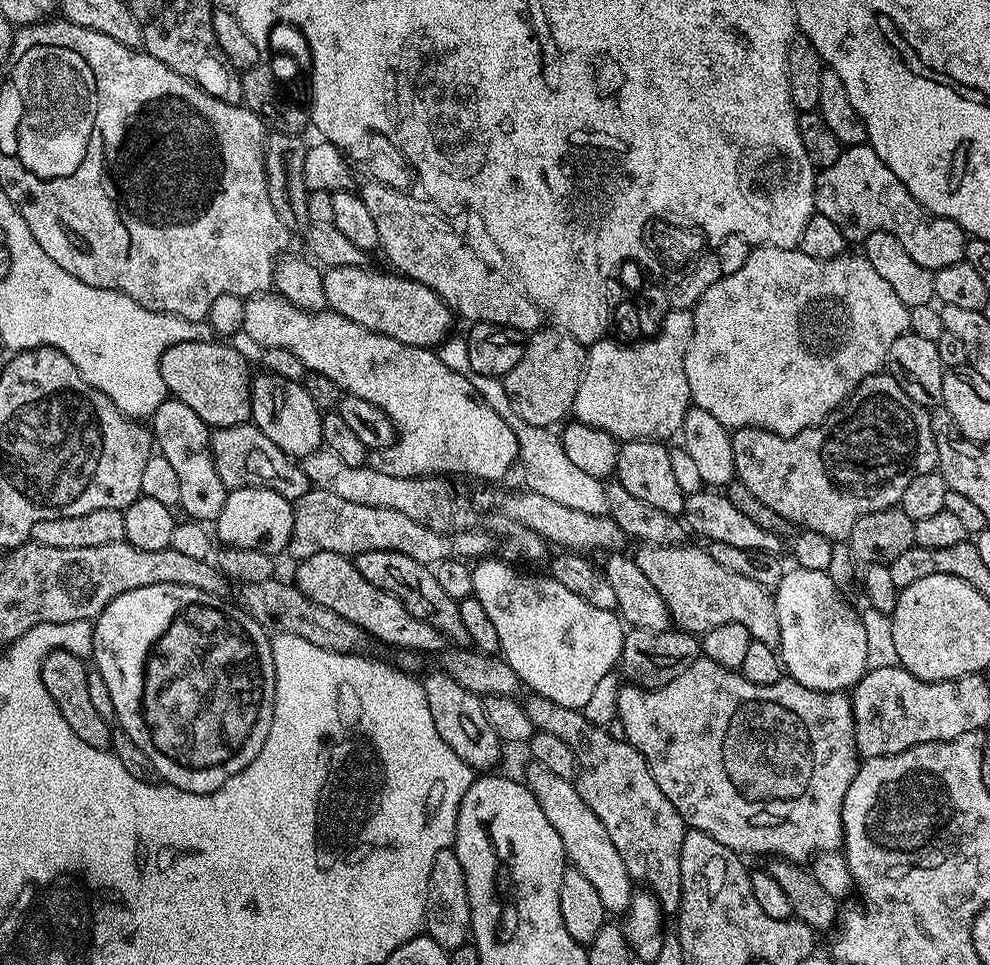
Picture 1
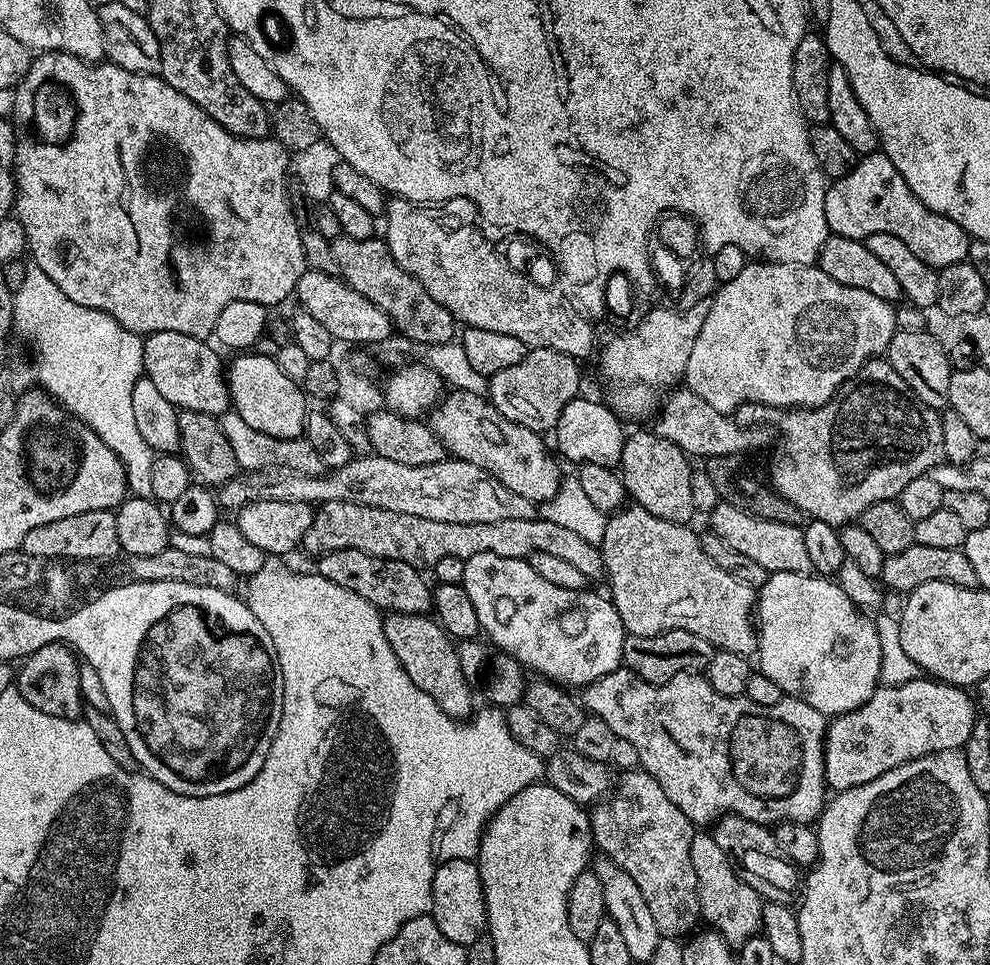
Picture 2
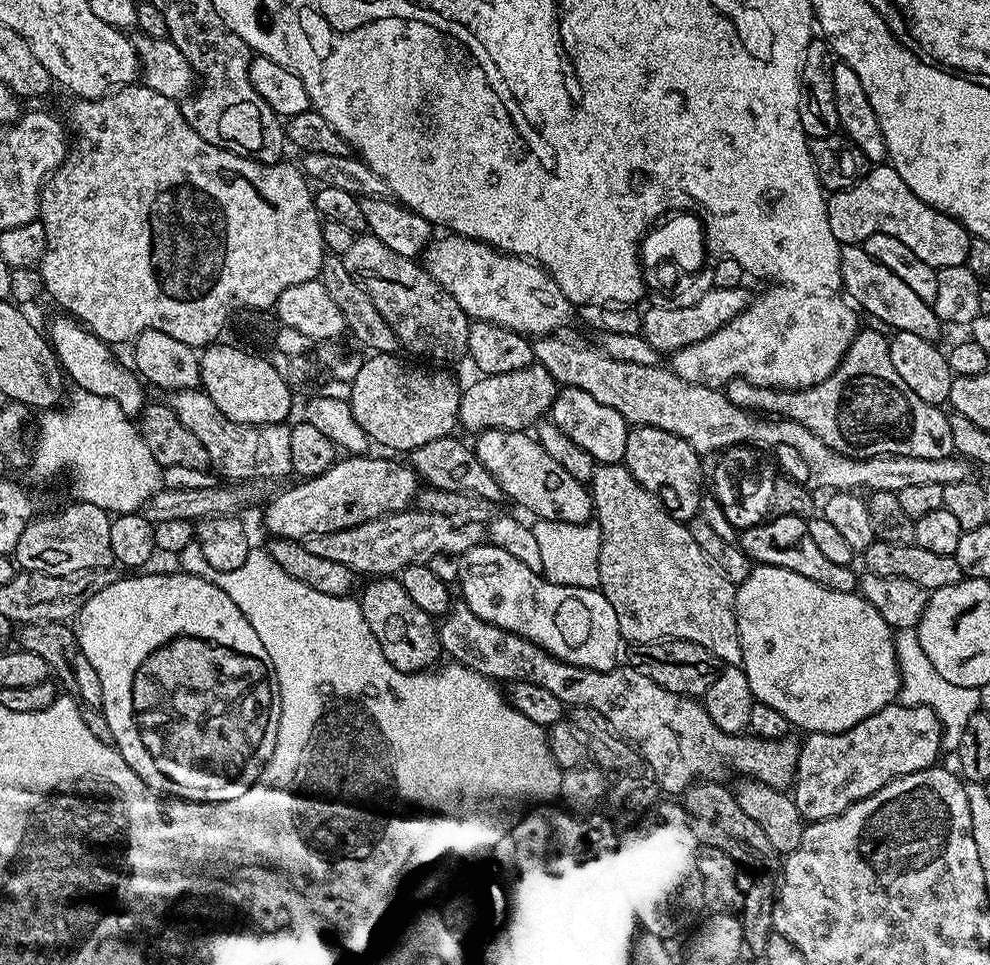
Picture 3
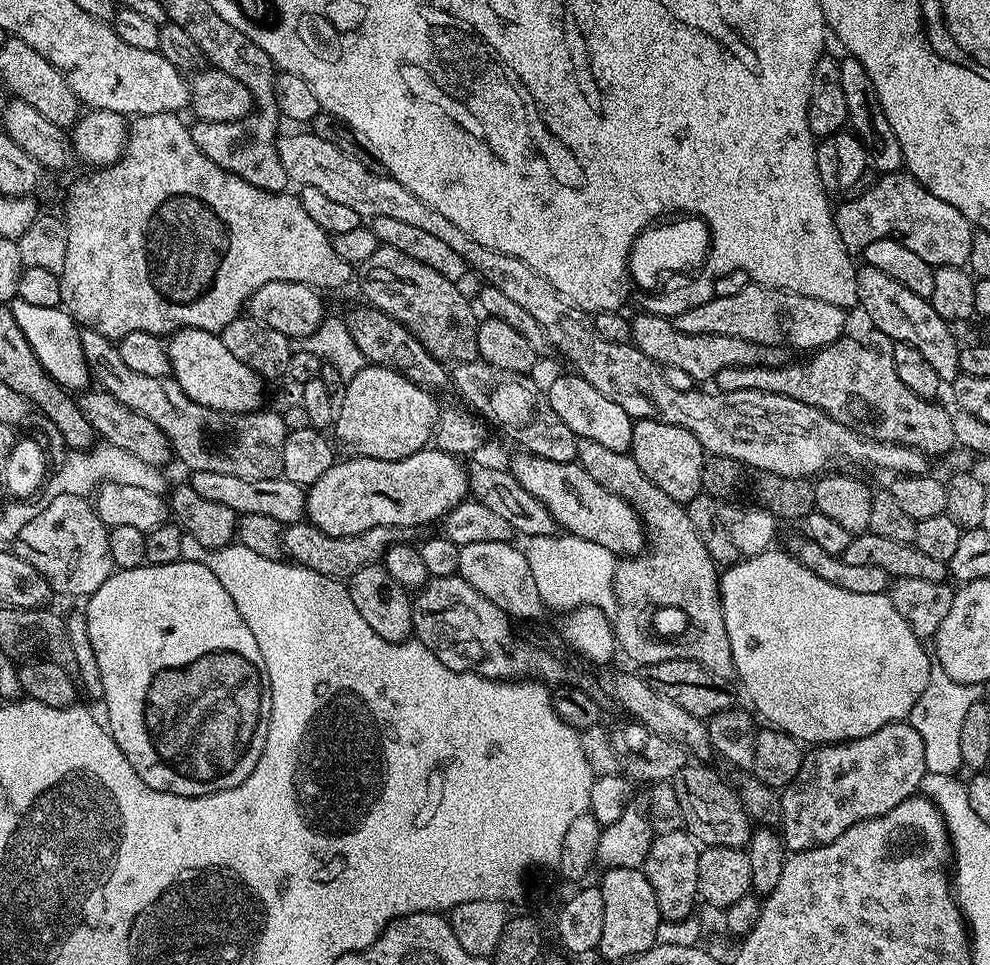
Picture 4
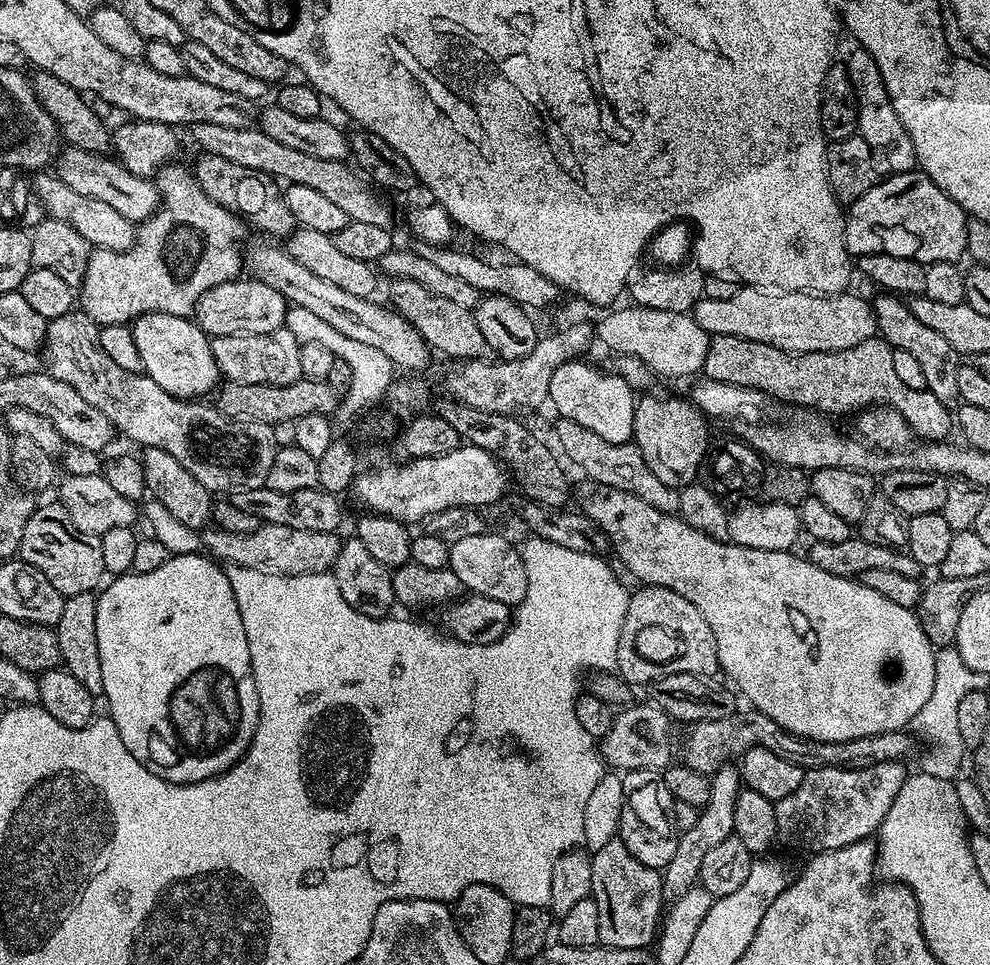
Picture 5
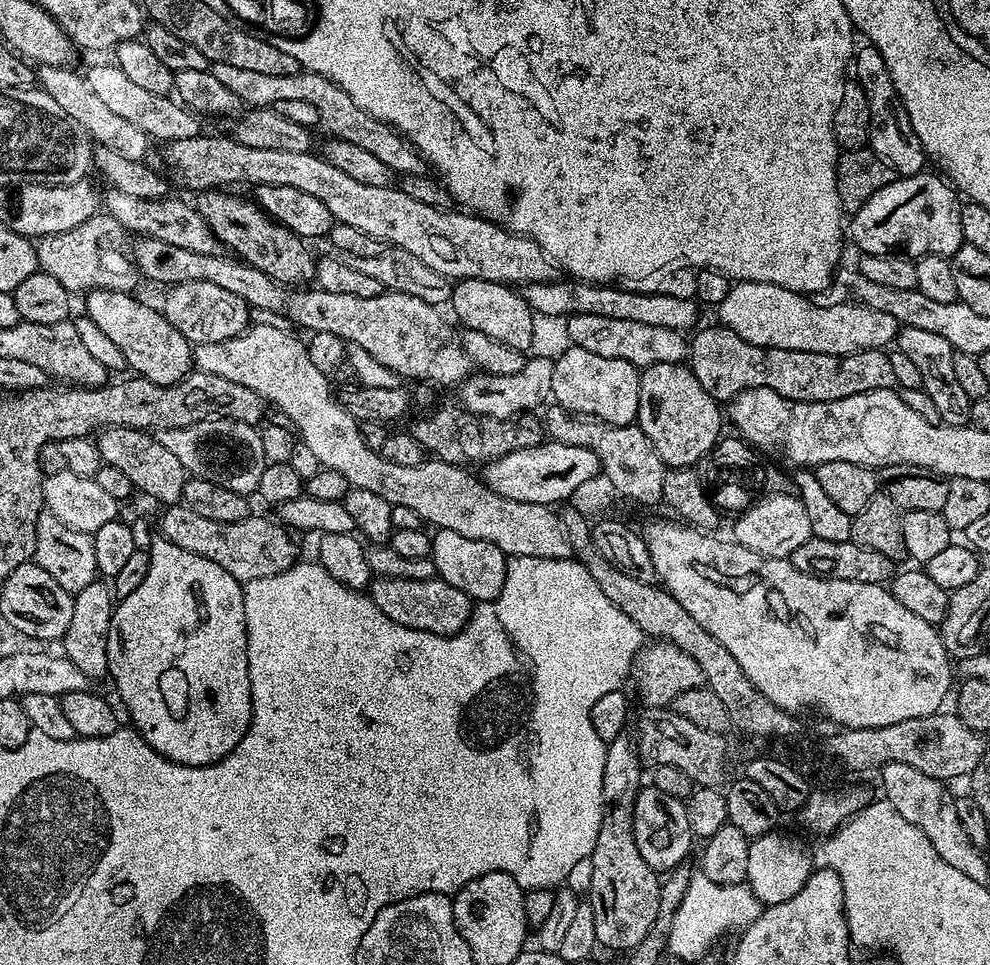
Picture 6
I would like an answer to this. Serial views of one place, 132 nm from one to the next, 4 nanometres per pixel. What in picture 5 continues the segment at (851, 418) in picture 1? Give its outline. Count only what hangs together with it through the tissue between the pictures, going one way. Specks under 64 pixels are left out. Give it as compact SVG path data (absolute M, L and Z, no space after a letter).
M714 336L706 352L703 375L714 378L714 382L753 388L773 401L797 404L800 407L797 409L829 417L840 416L843 412L856 414L873 406L892 408L902 414L921 441L947 441L951 437L948 435L954 432L953 409L942 406L927 388L914 390L905 386L894 371L892 350L892 345L879 338L858 342L858 346L850 346L850 350L837 352L787 352L778 350L778 346L766 346L766 342Z

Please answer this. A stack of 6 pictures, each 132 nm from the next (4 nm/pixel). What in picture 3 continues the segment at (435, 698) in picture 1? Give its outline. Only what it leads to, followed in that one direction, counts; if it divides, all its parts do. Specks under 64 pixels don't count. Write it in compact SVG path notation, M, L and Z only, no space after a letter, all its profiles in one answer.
M376 578L368 583L372 584L366 585L364 593L358 596L362 618L366 618L374 638L378 638L386 662L403 672L431 669L437 663L435 660L442 656L437 621L410 599L410 594L402 590L399 579Z

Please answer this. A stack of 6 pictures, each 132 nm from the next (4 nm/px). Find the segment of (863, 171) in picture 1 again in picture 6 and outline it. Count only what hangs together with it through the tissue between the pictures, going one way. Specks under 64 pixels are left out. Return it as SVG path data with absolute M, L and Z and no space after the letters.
M925 170L917 176L892 179L870 198L870 202L866 202L866 206L862 206L862 210L851 213L850 240L861 248L861 253L870 256L903 254L909 258L951 258L960 249L964 243L961 197L947 179L931 176L930 172Z

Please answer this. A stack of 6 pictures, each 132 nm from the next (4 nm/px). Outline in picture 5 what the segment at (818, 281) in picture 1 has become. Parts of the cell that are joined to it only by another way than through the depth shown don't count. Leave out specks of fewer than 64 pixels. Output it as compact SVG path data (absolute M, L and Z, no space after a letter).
M631 306L631 307L632 308L620 308L620 307L617 307L615 310L612 310L612 311L617 310L617 312L612 312L612 313L609 314L609 316L608 316L608 313L604 314L604 315L601 315L598 323L595 325L595 335L598 337L598 340L599 340L600 344L602 342L602 343L605 344L606 347L613 348L613 350L614 350L613 353L619 354L621 356L633 356L634 358L638 358L642 362L646 362L646 366L657 377L660 377L660 376L688 376L687 378L692 378L692 377L695 377L697 374L703 373L704 363L706 362L706 352L708 350L708 347L710 346L710 342L712 341L712 337L709 336L709 334L708 334L708 332L706 330L702 330L702 326L698 326L698 322L696 321L696 319L694 319L694 317L692 317L692 315L690 315L689 313L686 313L686 312L675 312L674 310L654 310L653 308L641 308L639 306Z

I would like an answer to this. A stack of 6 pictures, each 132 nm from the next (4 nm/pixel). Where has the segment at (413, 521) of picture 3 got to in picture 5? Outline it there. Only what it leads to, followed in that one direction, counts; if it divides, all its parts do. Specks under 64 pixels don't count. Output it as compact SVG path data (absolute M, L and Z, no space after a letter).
M261 523L258 530L245 536L223 532L215 526L209 527L202 536L202 544L209 557L225 565L237 564L243 568L262 570L279 576L301 576L329 571L338 558L341 543L341 537L334 532L294 530L291 526L265 523Z

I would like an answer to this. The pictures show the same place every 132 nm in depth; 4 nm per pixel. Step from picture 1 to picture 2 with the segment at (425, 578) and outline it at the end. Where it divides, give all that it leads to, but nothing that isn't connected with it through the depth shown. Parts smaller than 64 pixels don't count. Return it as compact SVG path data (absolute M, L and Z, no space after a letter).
M334 550L323 553L319 557L315 571L330 582L342 586L348 592L358 594L358 598L366 598L375 608L385 613L401 612L422 616L433 611L432 593L424 581L425 573L421 569L410 566L406 562L398 562L390 558L378 558L366 554L362 550Z

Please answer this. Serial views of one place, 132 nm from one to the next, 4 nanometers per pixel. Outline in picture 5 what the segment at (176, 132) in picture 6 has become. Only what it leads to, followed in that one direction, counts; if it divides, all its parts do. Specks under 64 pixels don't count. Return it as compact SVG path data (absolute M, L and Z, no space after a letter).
M193 124L190 132L196 139L200 152L218 154L218 158L226 158L238 166L246 166L250 170L265 172L273 178L279 178L288 184L311 186L326 198L330 198L341 208L346 210L349 220L370 222L374 226L388 228L391 225L392 212L371 192L373 189L366 183L363 175L355 176L342 160L327 160L326 158L310 158L310 154L302 154L291 146L282 146L282 142L274 142L259 127L234 128L218 126L217 124Z

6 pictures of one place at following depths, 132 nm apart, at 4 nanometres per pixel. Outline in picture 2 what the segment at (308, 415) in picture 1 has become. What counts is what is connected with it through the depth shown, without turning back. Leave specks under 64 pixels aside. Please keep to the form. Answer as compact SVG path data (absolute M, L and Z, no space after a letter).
M255 354L237 356L240 357L233 364L227 365L226 375L231 407L242 418L242 422L274 438L295 440L303 437L304 418L308 415L310 408L306 403L301 385L297 381L286 378L286 374L278 370L273 357Z

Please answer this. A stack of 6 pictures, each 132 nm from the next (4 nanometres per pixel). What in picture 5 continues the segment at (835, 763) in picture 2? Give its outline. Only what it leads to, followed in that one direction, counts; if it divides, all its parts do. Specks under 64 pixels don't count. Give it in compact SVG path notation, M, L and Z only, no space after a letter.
M891 760L858 770L807 769L802 786L798 786L794 794L786 794L786 798L775 801L779 839L796 848L809 848L812 854L869 839L879 833L880 824L909 778L909 769L904 766L899 760Z

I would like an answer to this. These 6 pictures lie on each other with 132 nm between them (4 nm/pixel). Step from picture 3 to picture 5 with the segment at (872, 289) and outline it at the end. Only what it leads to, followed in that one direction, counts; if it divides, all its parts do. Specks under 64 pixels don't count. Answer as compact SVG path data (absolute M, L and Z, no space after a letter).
M880 294L877 300L871 301L872 312L876 315L876 331L879 339L885 340L887 344L892 345L898 350L906 350L922 366L922 374L926 374L926 388L942 406L955 409L961 403L958 394L958 370L962 363L961 357L938 334L935 330L930 330L927 326L922 326L918 318L914 316L908 308L907 303L901 297L895 294Z

